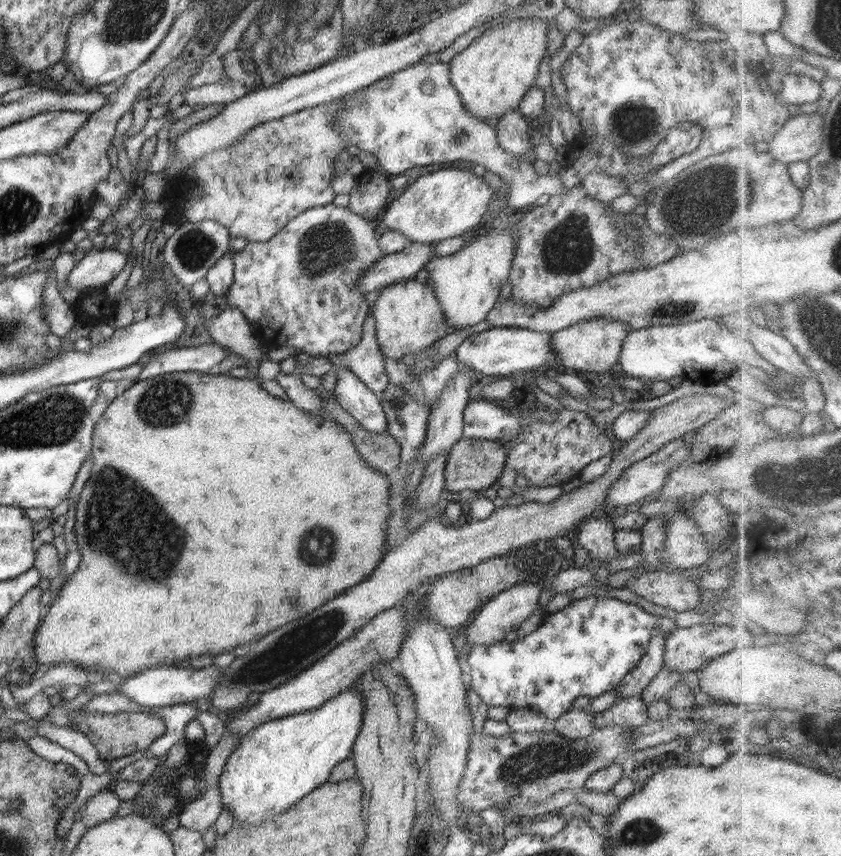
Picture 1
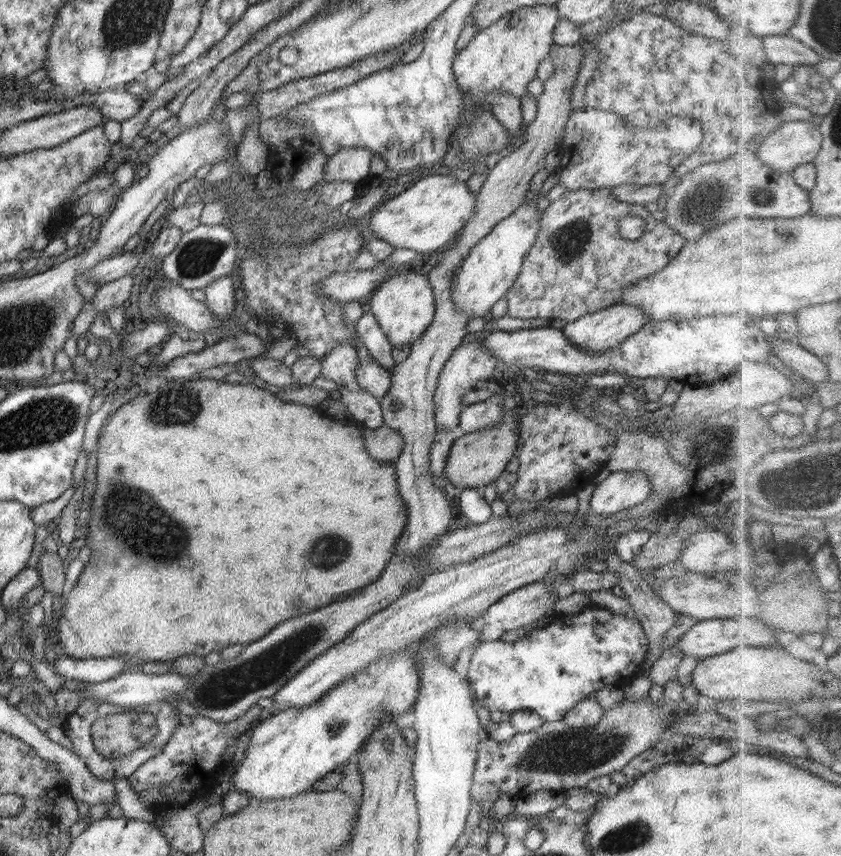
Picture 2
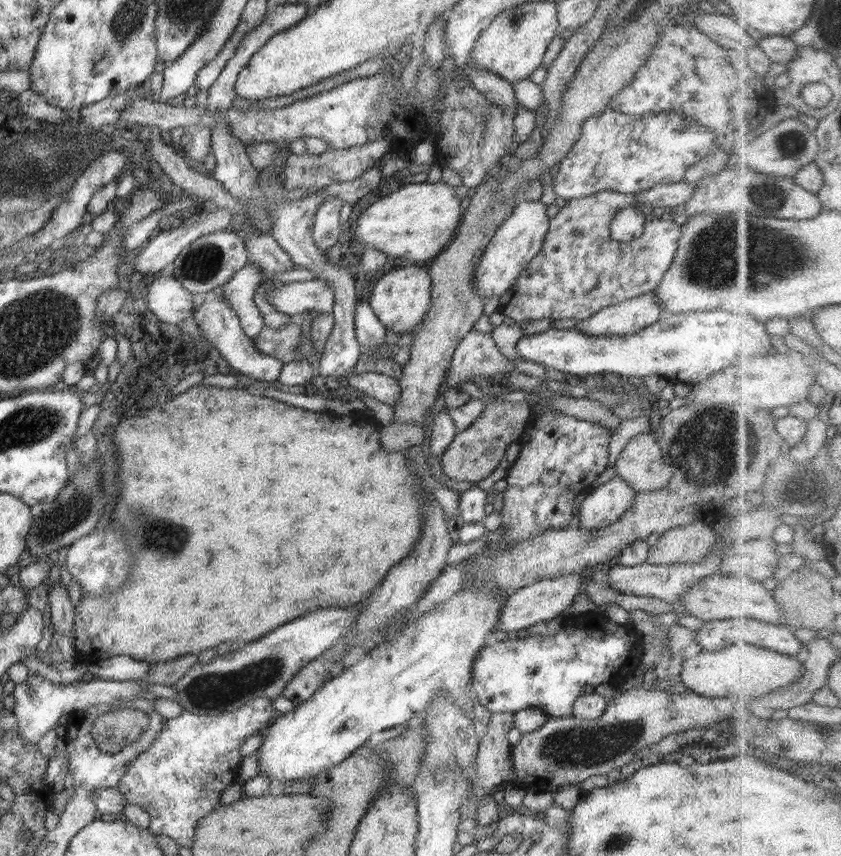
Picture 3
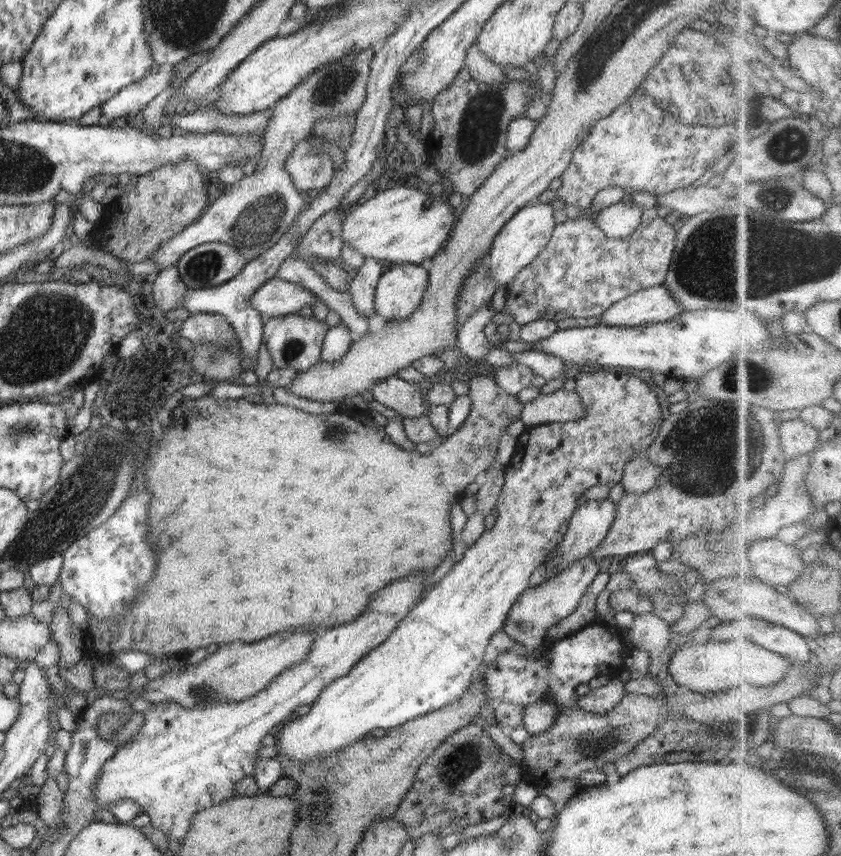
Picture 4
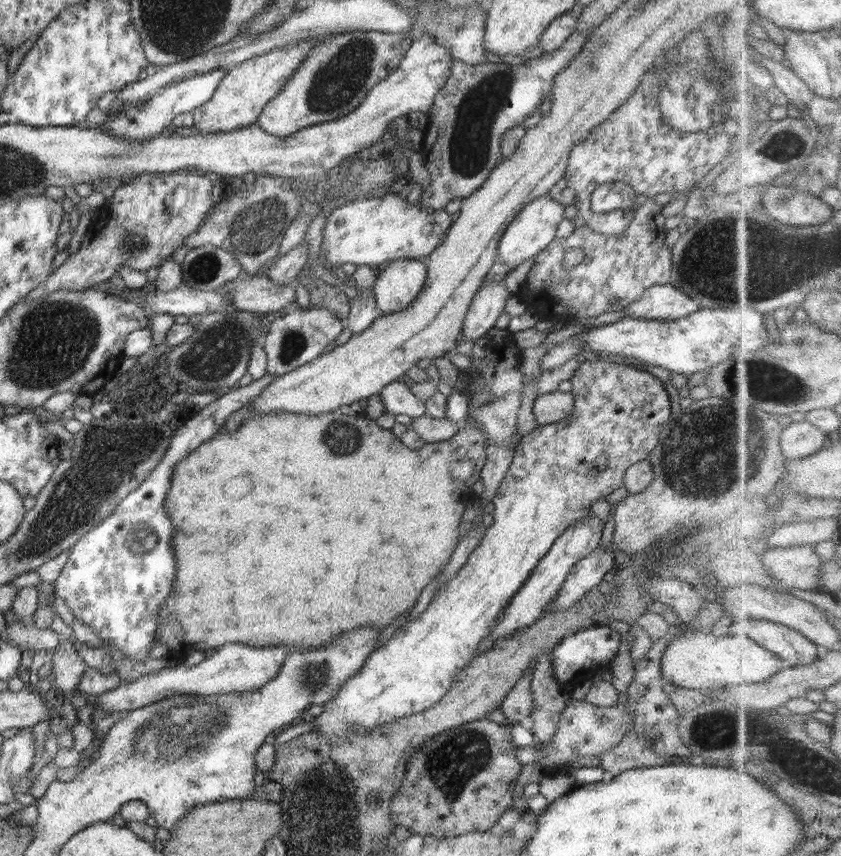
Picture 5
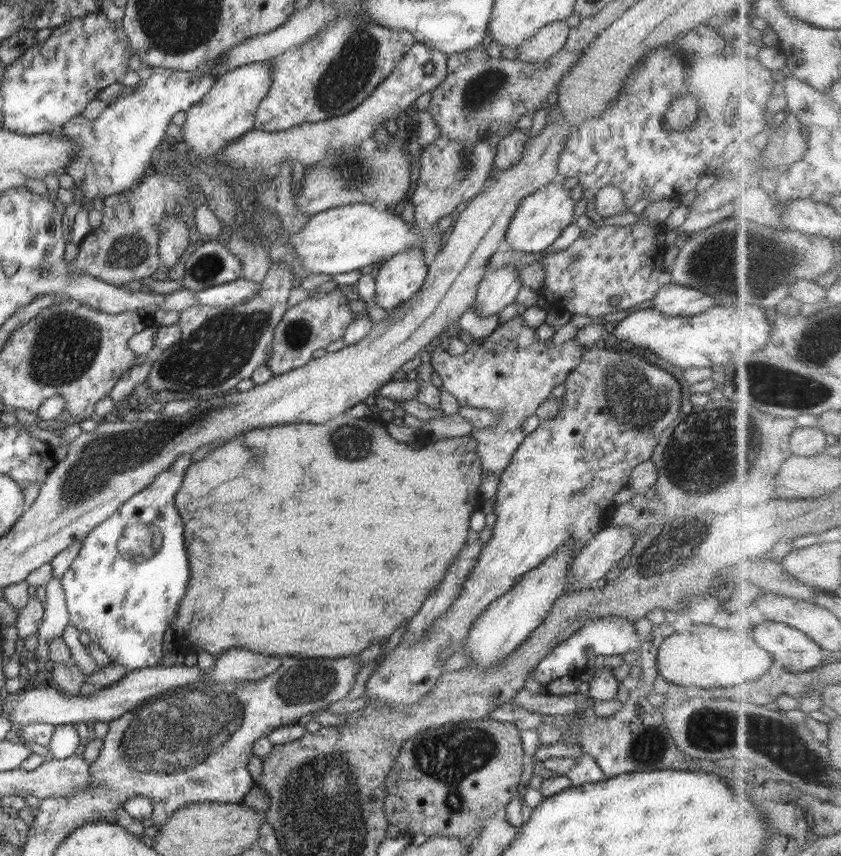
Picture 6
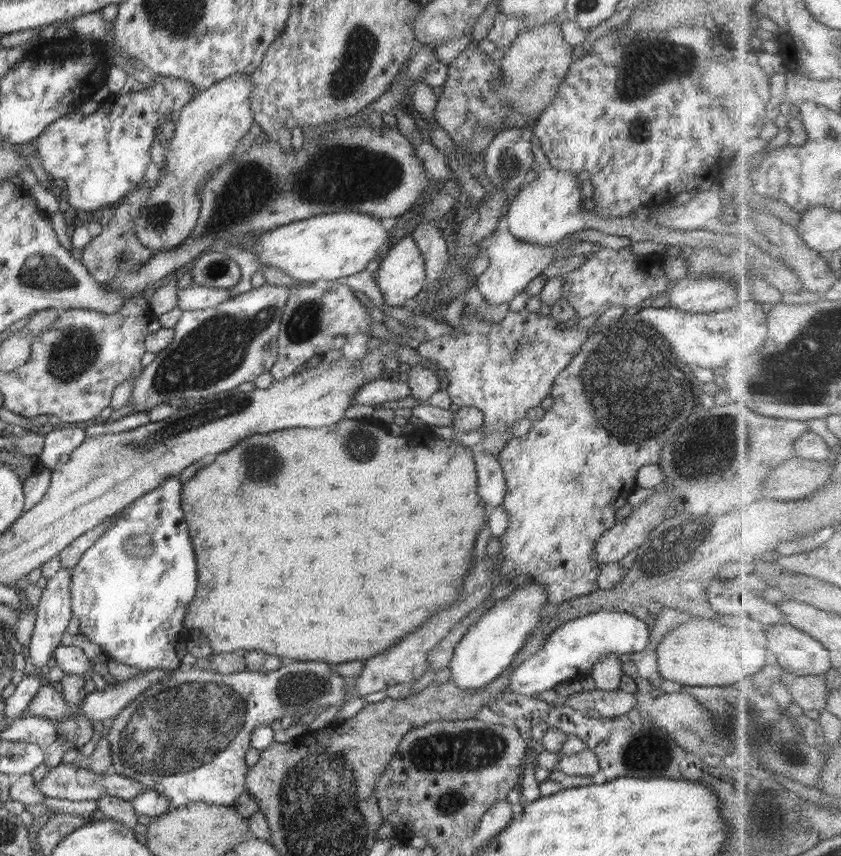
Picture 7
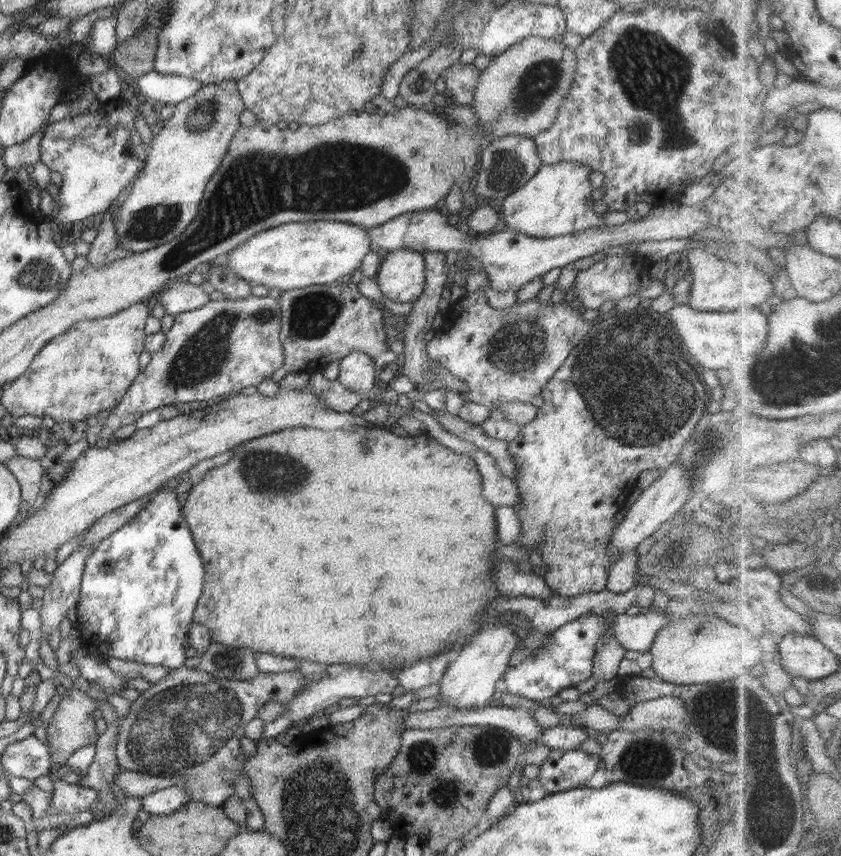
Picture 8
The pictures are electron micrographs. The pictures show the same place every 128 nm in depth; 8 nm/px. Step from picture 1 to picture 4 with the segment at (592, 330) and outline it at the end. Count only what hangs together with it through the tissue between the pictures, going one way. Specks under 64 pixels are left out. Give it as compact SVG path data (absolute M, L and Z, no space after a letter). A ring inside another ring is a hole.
M662 284L642 289L622 298L610 306L601 316L601 325L606 326L644 326L658 322L668 322L682 314L682 305Z

